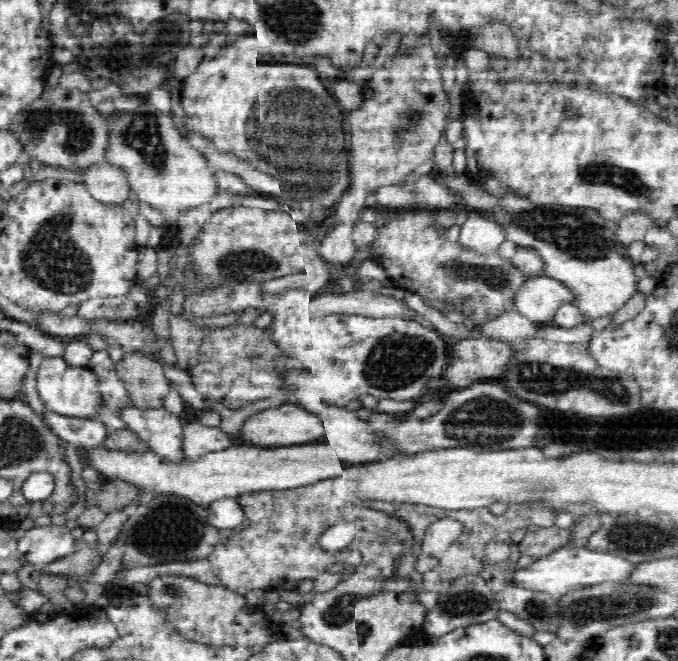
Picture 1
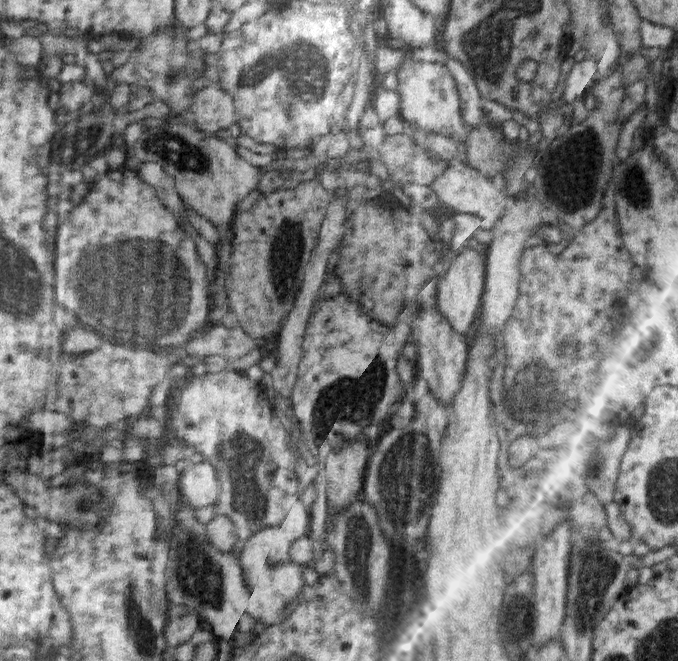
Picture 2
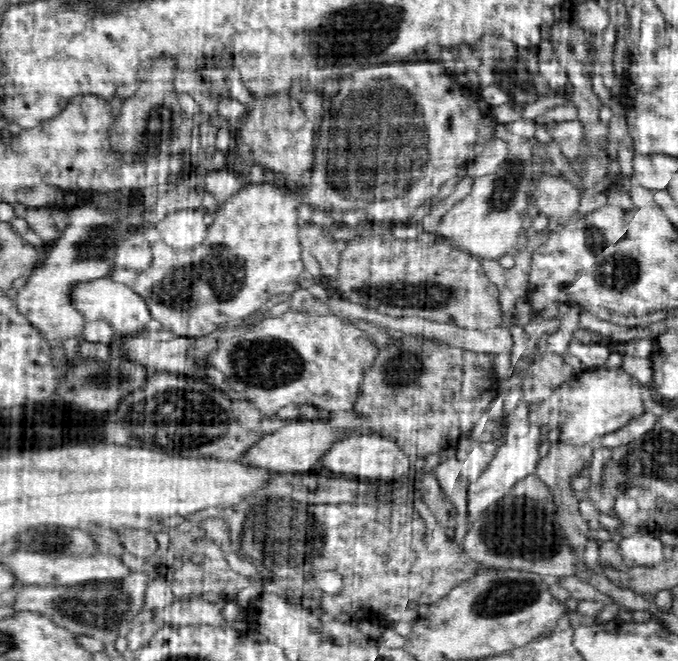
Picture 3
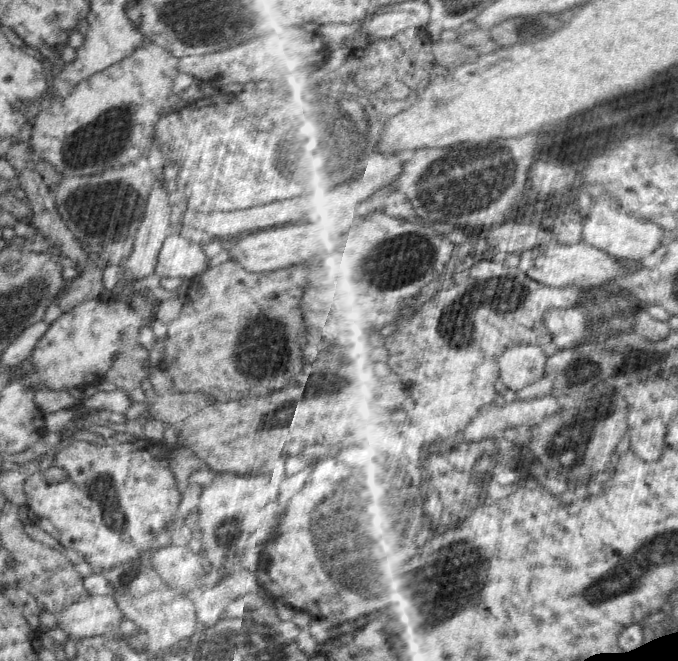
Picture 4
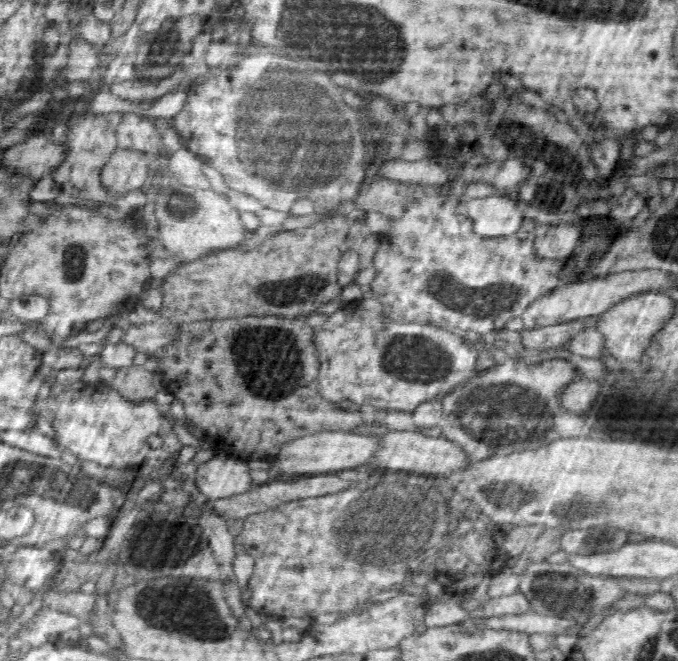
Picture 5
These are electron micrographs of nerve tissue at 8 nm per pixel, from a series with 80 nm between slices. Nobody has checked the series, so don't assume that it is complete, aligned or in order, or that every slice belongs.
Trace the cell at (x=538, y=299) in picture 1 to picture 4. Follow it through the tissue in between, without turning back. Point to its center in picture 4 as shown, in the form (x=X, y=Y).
(x=553, y=264)

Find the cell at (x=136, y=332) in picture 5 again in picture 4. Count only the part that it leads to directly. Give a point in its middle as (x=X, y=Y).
(x=169, y=408)

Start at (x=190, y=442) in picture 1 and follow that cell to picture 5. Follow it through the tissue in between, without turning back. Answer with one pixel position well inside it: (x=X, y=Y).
(x=225, y=476)

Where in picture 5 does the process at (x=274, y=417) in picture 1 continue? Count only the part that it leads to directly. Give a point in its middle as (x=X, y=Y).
(x=322, y=452)

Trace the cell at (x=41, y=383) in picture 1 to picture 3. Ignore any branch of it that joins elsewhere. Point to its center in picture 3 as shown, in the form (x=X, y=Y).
(x=594, y=404)

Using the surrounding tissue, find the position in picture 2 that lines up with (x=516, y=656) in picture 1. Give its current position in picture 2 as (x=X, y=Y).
(x=644, y=517)

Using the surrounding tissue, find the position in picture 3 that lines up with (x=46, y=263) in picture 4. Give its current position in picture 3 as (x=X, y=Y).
(x=594, y=500)

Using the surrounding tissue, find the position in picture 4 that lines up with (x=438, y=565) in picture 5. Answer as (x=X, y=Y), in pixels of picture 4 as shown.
(x=352, y=79)

